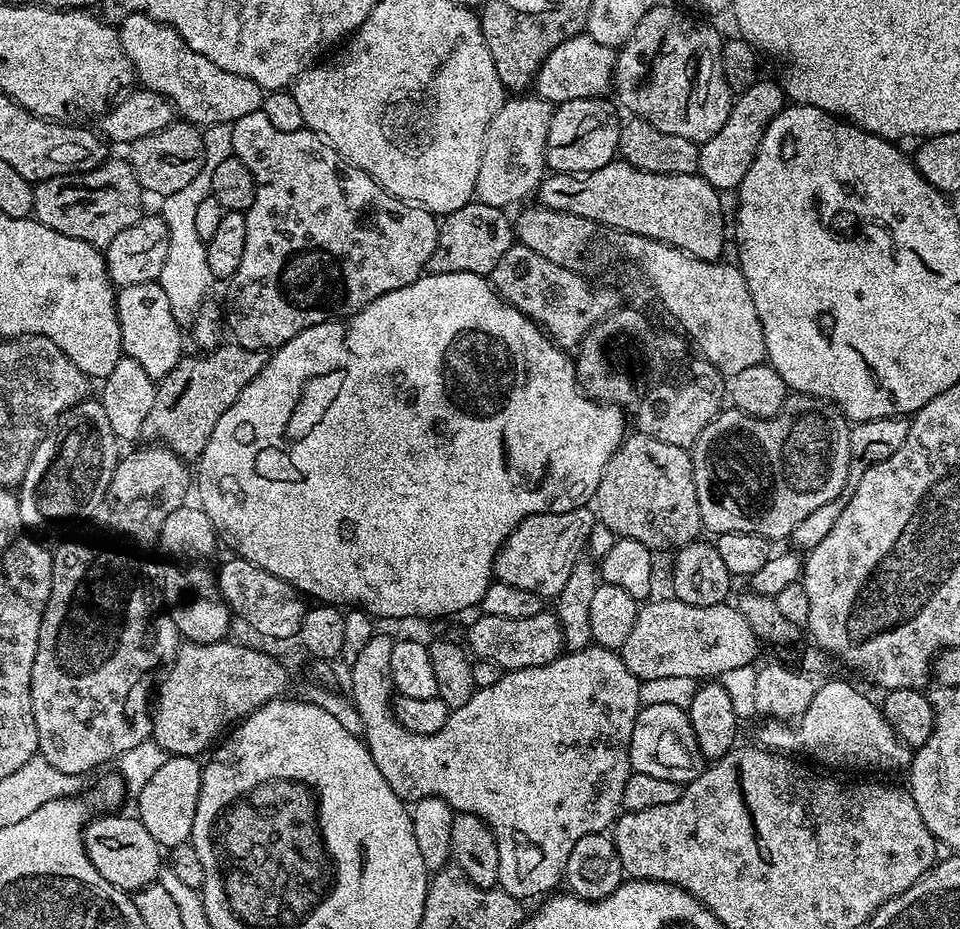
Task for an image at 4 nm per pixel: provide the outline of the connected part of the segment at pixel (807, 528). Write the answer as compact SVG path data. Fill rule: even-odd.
M902 416L874 418L853 423L850 427L850 470L842 494L838 498L834 498L834 502L826 502L826 506L818 506L818 510L814 510L814 514L802 518L802 522L798 522L798 526L791 534L791 543L796 543L795 547L804 548L803 550L810 550L814 546L818 546L818 542L822 542L822 538L826 538L826 534L830 534L834 522L838 522L838 514L842 514L842 510L846 510L846 502L854 494L858 482L862 482L862 474L866 474L866 470L870 470L872 464L886 462L886 458L890 458L890 454L897 452L901 448L902 442L906 442L906 434L910 434L910 423Z

